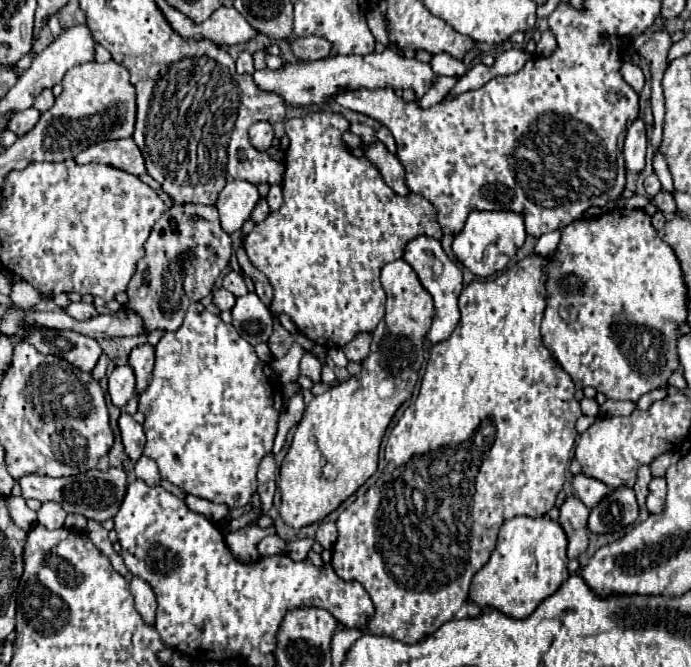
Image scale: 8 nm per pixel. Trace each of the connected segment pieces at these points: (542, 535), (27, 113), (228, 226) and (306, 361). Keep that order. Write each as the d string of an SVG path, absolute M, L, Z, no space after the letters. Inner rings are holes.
M518 516L504 522L488 564L472 580L470 598L482 608L496 608L510 618L530 616L530 612L534 612L542 600L558 592L558 588L570 576L566 570L566 548L566 532L562 532L562 526L556 520L546 516Z
M28 108L28 110L18 112L18 114L14 114L14 116L10 118L8 130L12 130L12 132L14 132L14 134L20 138L20 136L28 134L28 132L30 132L30 130L36 126L38 118L40 118L40 112L38 112L36 108Z
M242 180L226 184L216 200L222 230L228 234L238 232L242 228L242 224L250 218L258 200L260 200L260 196L258 196L258 188L254 184L242 182Z
M306 352L300 360L300 374L302 376L308 376L312 382L318 382L320 378L320 370L322 370L322 364L318 362L318 358L310 352Z

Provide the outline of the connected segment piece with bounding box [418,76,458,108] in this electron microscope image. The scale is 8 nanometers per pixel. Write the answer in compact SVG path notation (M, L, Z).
M440 76L438 82L428 90L428 94L424 94L424 96L418 100L418 106L420 106L420 108L430 108L430 106L438 104L438 102L454 88L456 82L458 82L456 76L454 76L454 78L450 78L450 76Z

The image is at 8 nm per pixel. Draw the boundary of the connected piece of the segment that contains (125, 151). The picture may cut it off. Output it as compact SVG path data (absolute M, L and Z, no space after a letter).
M122 138L122 140L106 140L106 142L98 142L92 144L90 148L82 150L76 158L76 164L90 164L90 162L98 162L98 164L106 164L118 170L124 170L128 174L134 176L142 176L146 174L144 168L144 158L136 146L136 142L132 138Z

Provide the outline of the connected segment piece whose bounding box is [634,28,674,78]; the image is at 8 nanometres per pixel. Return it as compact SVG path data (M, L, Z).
M666 28L656 30L656 32L644 32L634 40L634 46L640 56L644 56L652 68L654 78L662 78L666 66L668 66L668 50L672 46L672 38L666 32Z

